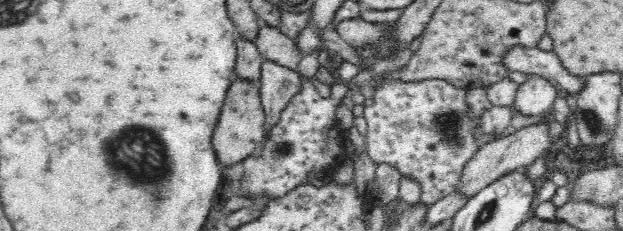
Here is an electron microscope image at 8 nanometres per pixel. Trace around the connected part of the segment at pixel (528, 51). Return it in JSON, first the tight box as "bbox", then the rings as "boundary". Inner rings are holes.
{"bbox":[499,43,583,95],"boundary":[[[516,43],[506,47],[500,55],[499,62],[507,72],[535,74],[550,80],[562,94],[576,95],[583,85],[582,76],[568,74],[553,51],[544,51],[538,46],[526,47]]]}

